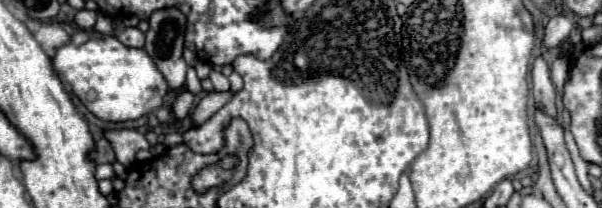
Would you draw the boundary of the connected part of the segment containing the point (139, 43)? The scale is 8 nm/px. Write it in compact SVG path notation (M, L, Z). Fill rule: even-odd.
M121 29L117 33L117 39L121 43L125 43L127 47L137 47L137 49L143 49L145 45L145 35L139 31L139 29Z

